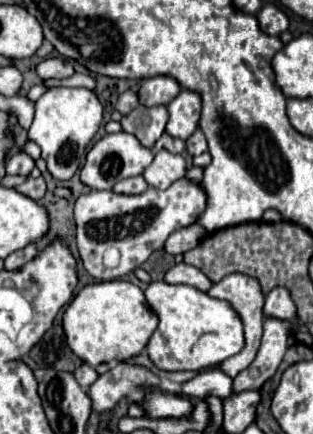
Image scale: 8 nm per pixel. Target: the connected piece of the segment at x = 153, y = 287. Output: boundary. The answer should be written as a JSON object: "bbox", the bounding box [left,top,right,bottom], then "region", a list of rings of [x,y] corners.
{"bbox":[144,281,242,371],"region":[[[152,281],[144,295],[150,309],[160,319],[156,331],[146,345],[148,357],[158,369],[202,371],[208,367],[218,367],[224,359],[242,351],[242,321],[238,313],[230,307],[230,303],[212,299],[188,285],[168,285],[164,281]]]}

